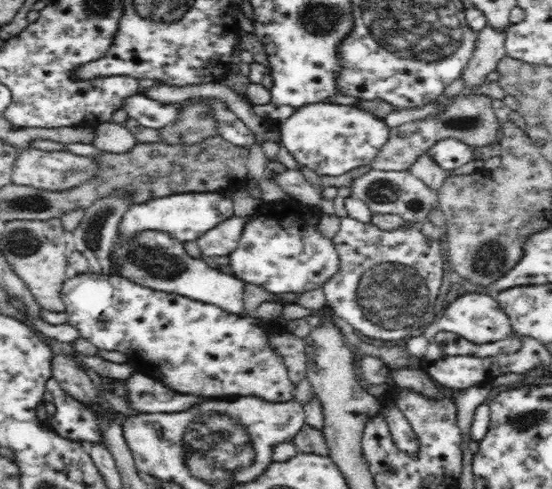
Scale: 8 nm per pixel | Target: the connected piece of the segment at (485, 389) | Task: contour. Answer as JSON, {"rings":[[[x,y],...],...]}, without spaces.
{"rings":[[[470,386],[466,389],[452,389],[452,398],[454,398],[457,407],[457,420],[459,428],[463,435],[470,436],[470,428],[473,422],[475,409],[485,402],[491,386]]]}

